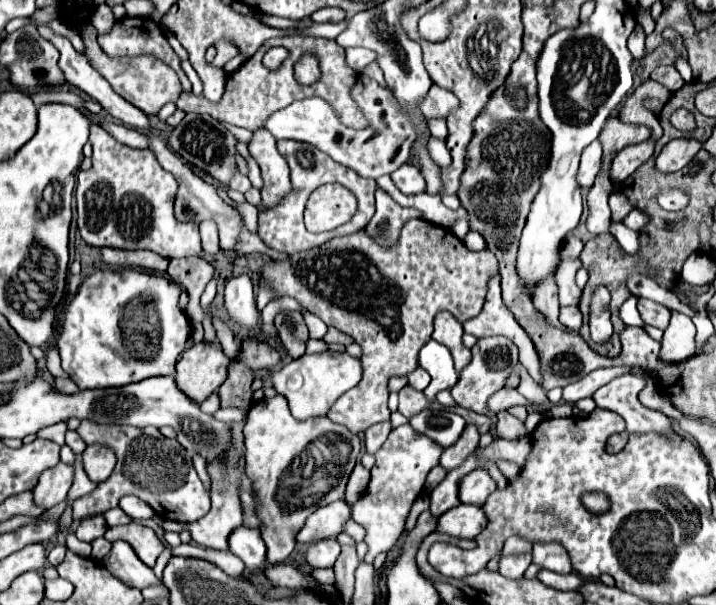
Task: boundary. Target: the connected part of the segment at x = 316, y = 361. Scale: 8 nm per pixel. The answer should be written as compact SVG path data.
M321 352L321 354L305 354L297 360L291 360L281 370L271 372L271 382L275 390L287 398L291 414L297 420L325 416L327 410L335 404L339 396L357 386L361 380L361 362L351 358L347 352Z

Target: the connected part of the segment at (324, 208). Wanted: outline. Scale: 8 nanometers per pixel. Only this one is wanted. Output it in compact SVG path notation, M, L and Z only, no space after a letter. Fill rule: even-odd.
M341 184L319 186L307 200L305 226L313 226L313 232L333 230L353 218L357 212L355 196Z

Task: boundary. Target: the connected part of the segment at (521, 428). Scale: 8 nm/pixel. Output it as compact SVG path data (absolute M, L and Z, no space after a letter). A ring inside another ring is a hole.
M499 412L497 414L499 422L497 422L497 430L503 438L507 440L513 440L513 438L521 438L521 436L527 436L527 428L521 420L517 420L515 416L511 416L509 412Z

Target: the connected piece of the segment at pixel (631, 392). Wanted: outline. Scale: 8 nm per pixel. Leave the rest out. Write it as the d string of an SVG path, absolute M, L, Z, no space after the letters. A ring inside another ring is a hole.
M627 374L599 388L592 398L597 407L613 410L623 416L623 420L627 422L627 432L671 434L671 420L665 414L645 408L639 402L638 394L644 386L643 378Z

